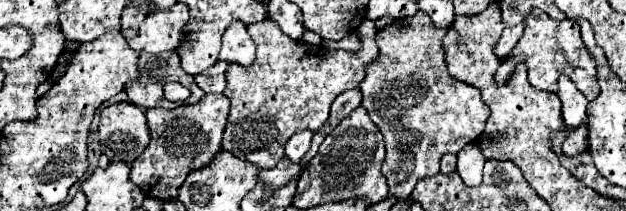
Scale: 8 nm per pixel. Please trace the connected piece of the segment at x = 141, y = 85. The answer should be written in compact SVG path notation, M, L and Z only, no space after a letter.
M175 50L161 52L161 54L141 52L139 70L141 70L141 78L137 82L127 84L125 92L129 96L129 102L137 104L143 110L157 108L157 106L161 108L177 106L163 98L163 86L167 82L181 82L185 88L189 88L191 90L191 98L187 100L189 104L197 104L205 96L205 92L201 92L201 88L195 84L193 76L181 68Z

